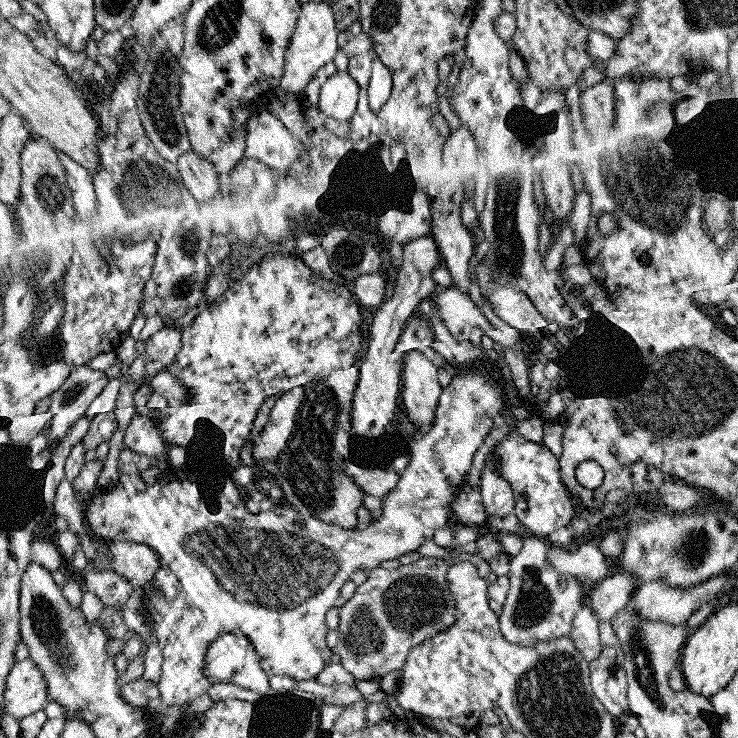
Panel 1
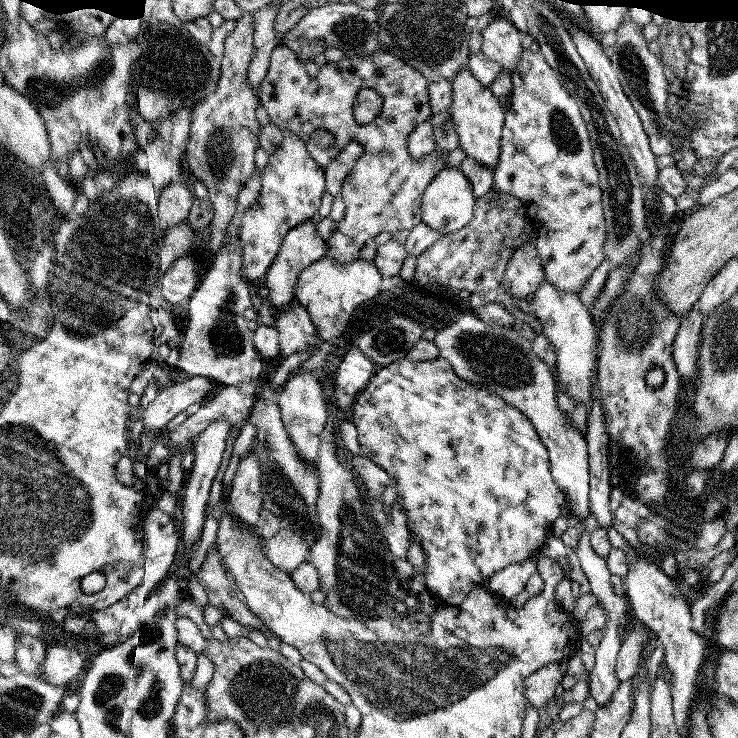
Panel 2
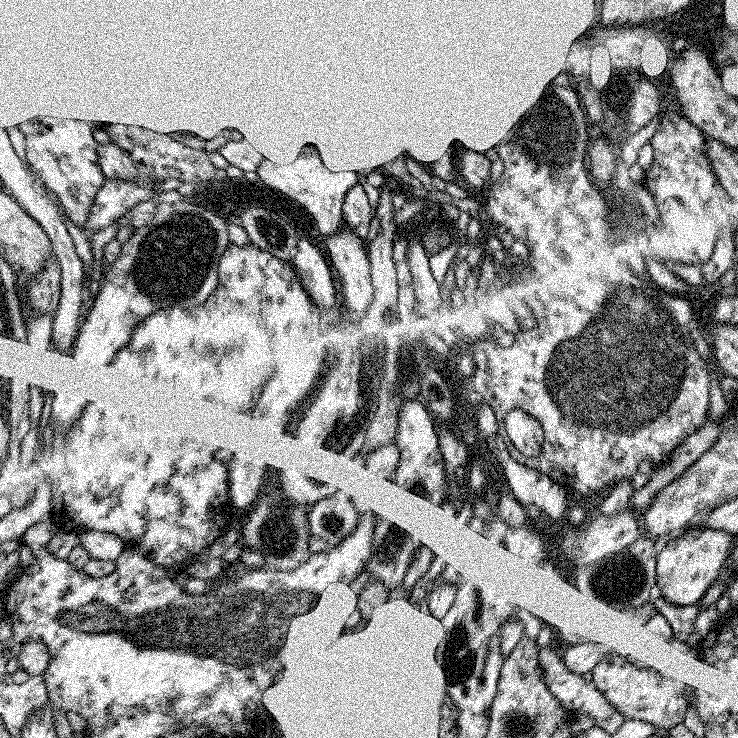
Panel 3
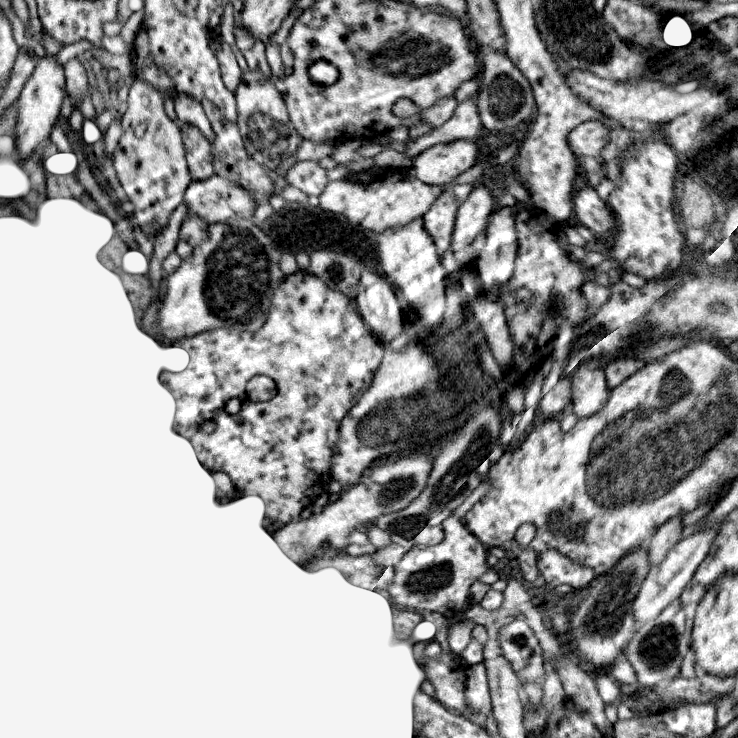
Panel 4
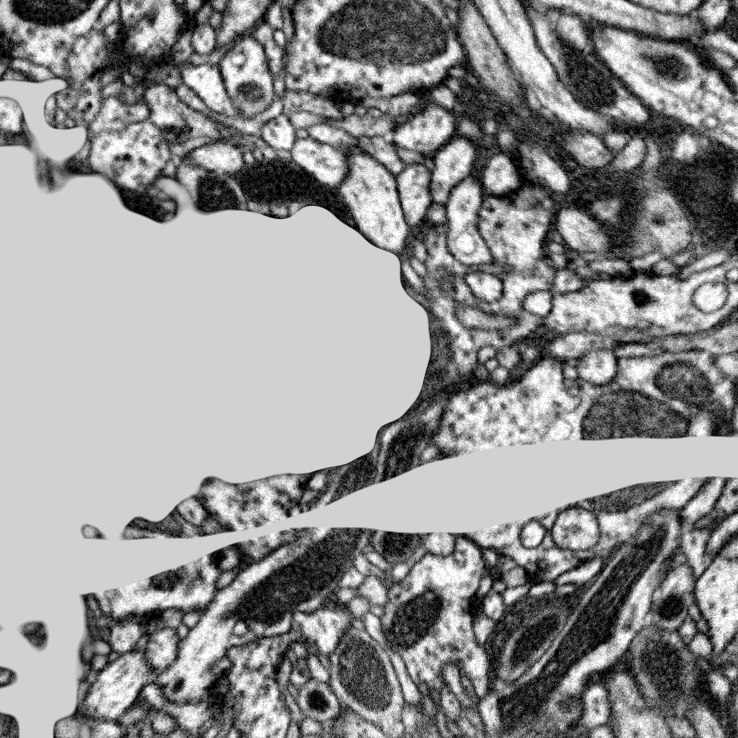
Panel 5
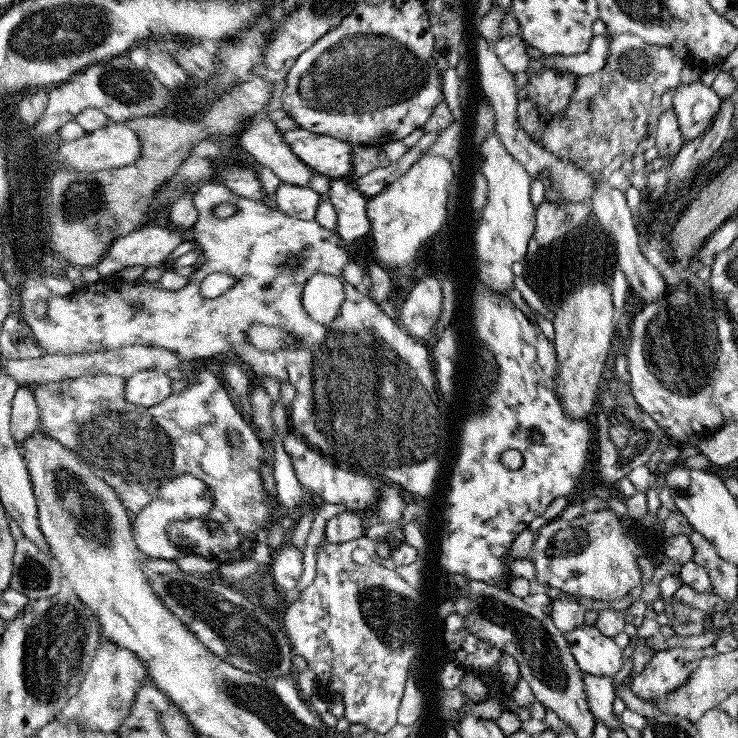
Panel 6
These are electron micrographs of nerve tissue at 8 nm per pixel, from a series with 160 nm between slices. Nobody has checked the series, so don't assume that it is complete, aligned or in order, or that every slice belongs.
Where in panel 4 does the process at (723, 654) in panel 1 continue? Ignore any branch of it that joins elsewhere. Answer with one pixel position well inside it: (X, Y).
(729, 619)

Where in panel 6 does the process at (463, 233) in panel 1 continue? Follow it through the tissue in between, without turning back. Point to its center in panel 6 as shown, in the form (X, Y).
(329, 157)

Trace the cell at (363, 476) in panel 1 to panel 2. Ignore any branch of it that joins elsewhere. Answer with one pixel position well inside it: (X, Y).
(285, 551)

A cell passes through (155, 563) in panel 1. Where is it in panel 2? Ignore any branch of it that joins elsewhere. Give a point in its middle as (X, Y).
(539, 690)

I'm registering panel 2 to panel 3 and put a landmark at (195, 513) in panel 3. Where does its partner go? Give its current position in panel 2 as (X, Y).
(431, 560)

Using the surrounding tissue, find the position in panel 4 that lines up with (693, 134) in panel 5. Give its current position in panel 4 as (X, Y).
(695, 97)

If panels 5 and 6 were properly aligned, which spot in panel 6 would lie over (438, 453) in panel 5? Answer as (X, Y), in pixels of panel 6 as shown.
(341, 504)

